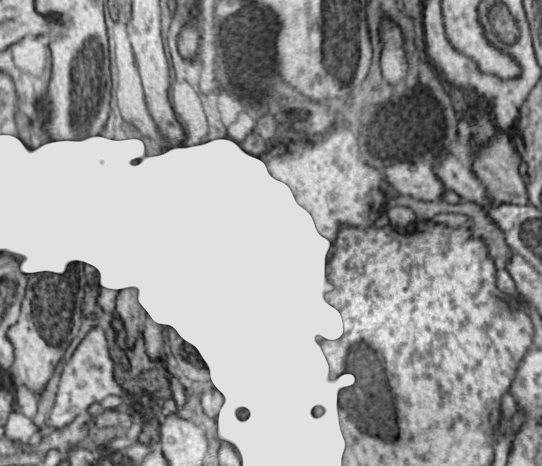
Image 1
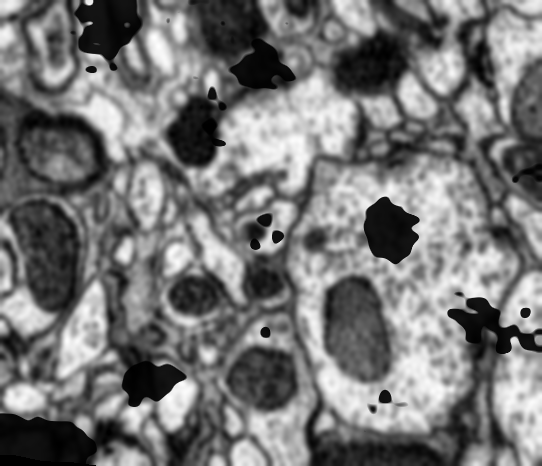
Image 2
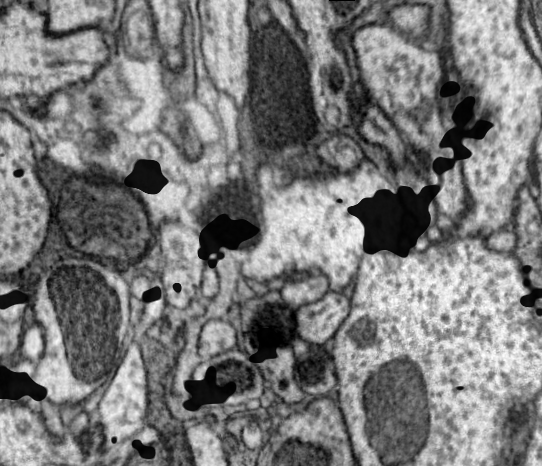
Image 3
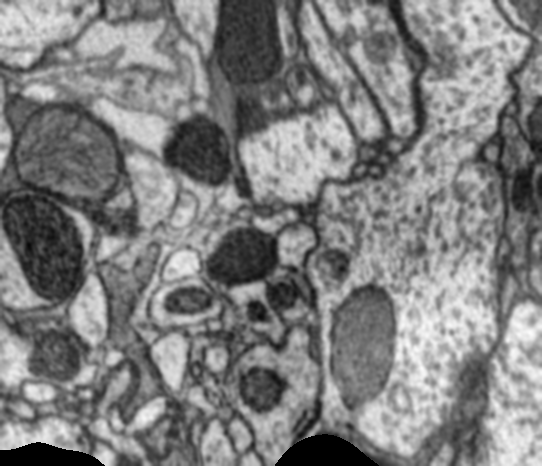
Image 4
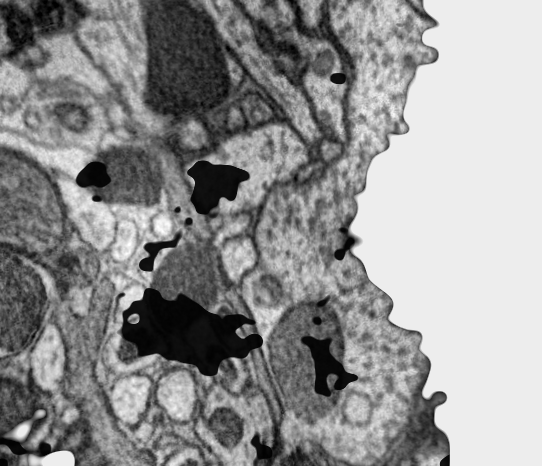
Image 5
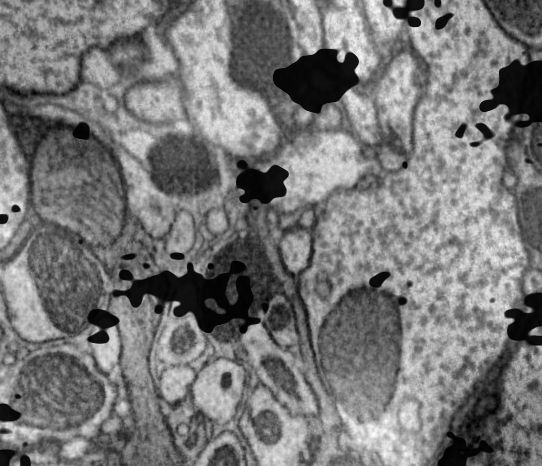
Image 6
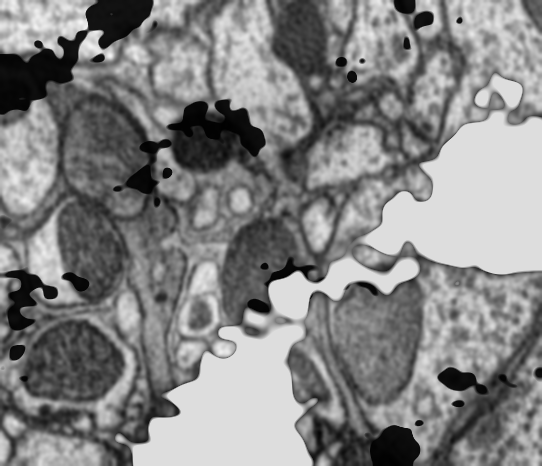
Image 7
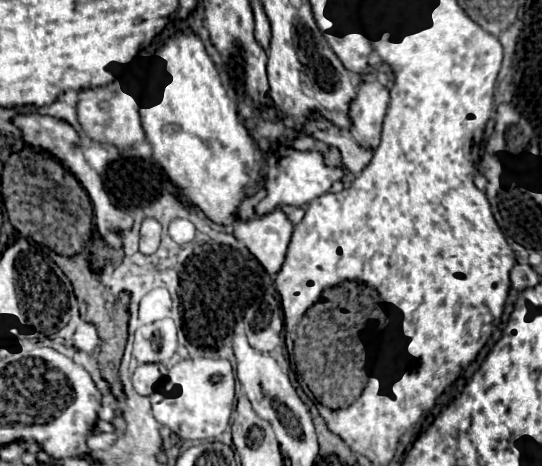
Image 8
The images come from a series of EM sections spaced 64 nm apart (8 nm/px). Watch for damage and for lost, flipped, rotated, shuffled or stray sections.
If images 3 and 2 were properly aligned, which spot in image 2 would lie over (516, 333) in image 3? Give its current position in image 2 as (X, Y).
(477, 243)

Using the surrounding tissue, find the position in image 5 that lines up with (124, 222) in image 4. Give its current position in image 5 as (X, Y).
(77, 264)

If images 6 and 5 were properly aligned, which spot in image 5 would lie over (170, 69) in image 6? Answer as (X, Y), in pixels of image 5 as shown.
(88, 79)

